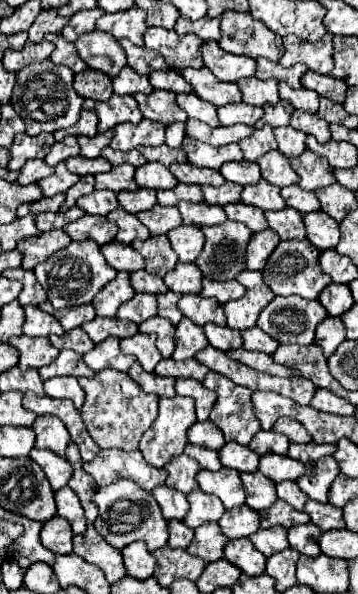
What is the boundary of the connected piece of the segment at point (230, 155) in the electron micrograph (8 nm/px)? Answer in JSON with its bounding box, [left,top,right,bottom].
[182,136,242,170]

